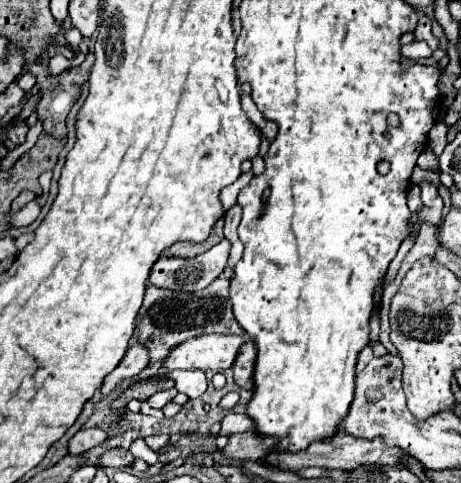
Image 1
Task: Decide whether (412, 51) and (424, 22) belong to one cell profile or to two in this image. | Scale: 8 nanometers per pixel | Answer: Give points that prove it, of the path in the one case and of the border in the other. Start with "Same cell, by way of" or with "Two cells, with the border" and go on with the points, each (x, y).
Two cells, with the border (414, 41), (425, 41), (425, 43), (427, 43), (427, 45), (429, 45), (429, 47), (434, 52)

